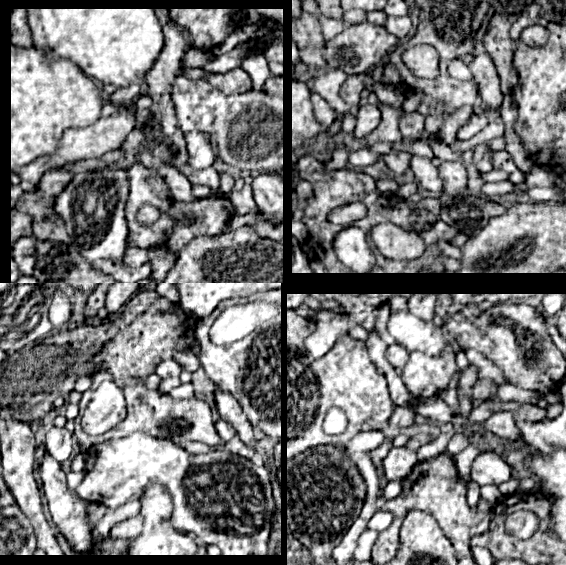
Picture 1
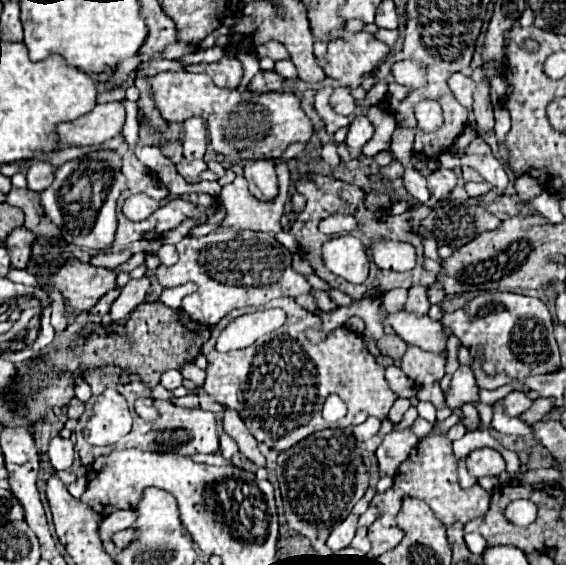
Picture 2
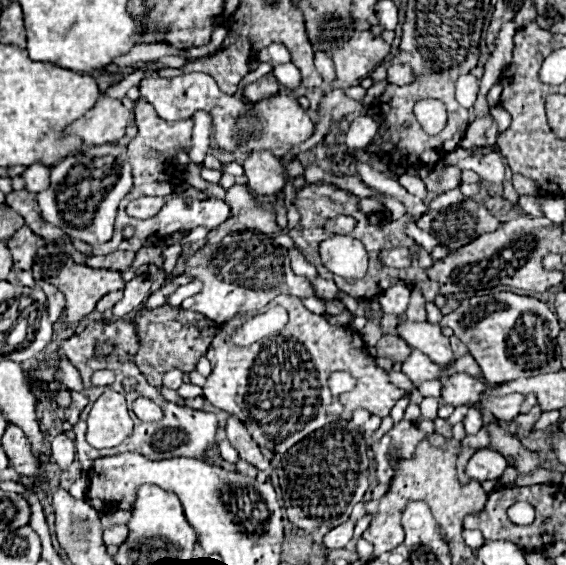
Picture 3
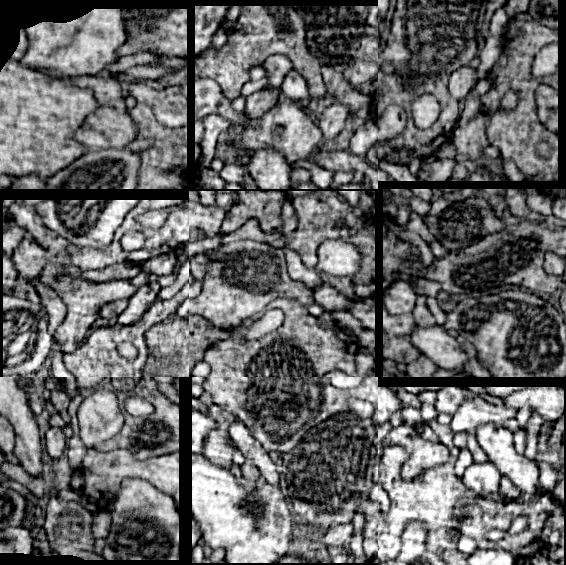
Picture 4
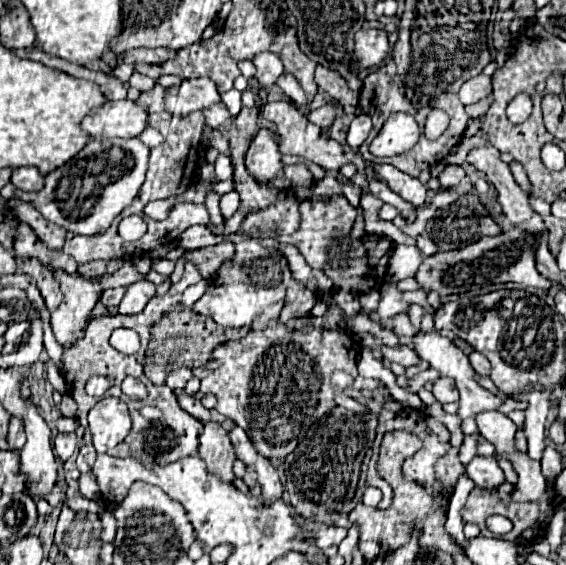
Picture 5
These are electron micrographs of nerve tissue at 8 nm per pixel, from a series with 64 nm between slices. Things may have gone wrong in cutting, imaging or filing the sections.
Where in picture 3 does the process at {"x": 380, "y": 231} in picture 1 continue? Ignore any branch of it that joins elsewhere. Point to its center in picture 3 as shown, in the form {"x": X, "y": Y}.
{"x": 400, "y": 258}

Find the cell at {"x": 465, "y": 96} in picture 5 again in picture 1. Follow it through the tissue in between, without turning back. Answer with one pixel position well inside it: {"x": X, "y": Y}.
{"x": 459, "y": 70}

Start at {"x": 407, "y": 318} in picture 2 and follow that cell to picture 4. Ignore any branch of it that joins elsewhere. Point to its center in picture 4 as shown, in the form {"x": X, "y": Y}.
{"x": 433, "y": 342}

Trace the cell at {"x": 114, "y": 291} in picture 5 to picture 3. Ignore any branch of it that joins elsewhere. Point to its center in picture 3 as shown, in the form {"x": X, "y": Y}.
{"x": 109, "y": 301}

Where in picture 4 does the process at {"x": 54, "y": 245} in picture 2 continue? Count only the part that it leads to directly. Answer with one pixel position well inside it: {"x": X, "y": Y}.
{"x": 85, "y": 300}

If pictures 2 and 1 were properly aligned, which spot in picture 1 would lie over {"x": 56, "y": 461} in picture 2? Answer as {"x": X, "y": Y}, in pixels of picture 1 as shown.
{"x": 54, "y": 451}

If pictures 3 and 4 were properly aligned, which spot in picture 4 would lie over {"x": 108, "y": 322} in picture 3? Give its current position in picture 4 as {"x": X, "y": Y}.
{"x": 111, "y": 333}

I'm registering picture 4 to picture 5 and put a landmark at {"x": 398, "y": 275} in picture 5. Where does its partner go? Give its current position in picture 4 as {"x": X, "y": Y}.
{"x": 403, "y": 275}

